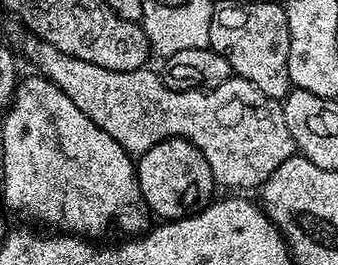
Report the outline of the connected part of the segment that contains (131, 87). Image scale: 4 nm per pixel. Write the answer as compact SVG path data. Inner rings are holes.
M25 32L22 35L21 50L25 53L26 60L34 66L32 69L58 86L71 98L79 112L99 124L99 128L103 128L103 132L107 132L107 136L115 139L130 155L145 154L152 146L165 142L168 138L185 138L195 144L195 148L203 152L207 164L211 164L214 183L218 187L234 186L237 189L234 191L237 192L249 192L245 190L252 186L253 189L260 188L271 176L271 172L275 172L275 168L283 164L283 160L294 157L295 147L291 132L287 128L284 105L278 99L259 92L259 88L255 88L255 84L247 80L231 76L213 90L177 88L177 91L173 91L172 85L165 86L166 79L160 73L152 74L149 68L127 72L99 68L99 64L87 64L87 60L75 60L75 56L59 52L55 44L47 44L47 40L37 34Z

